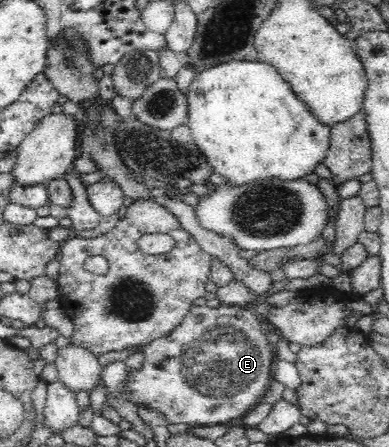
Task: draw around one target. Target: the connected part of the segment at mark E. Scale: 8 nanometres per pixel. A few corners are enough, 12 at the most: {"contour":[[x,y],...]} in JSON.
{"contour":[[192,305],[129,371],[168,423],[234,424],[270,388],[253,308]]}

